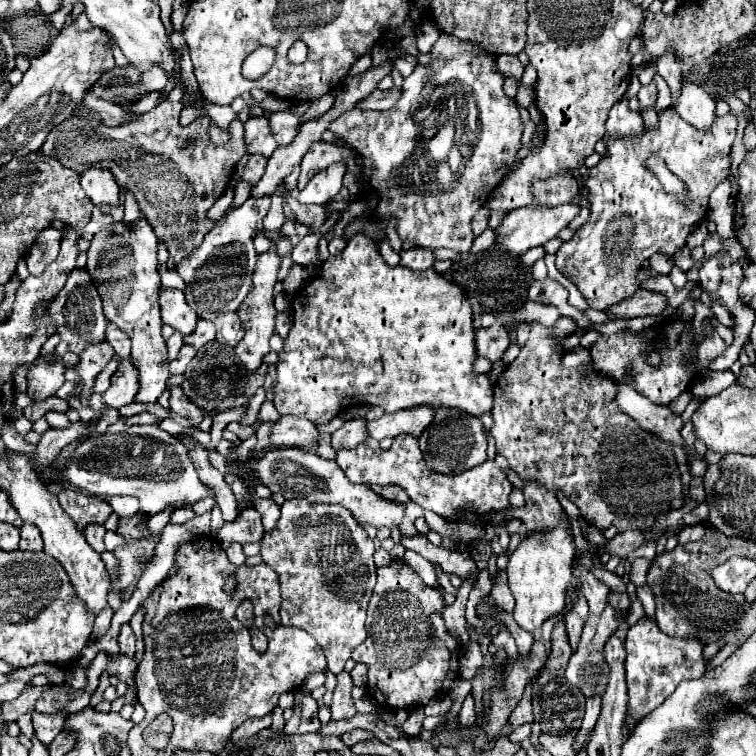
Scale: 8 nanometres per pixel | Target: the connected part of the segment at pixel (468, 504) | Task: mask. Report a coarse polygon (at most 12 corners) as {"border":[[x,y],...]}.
{"border":[[418,437],[336,453],[352,483],[396,483],[446,519],[508,507],[494,461],[454,477],[424,465]]}

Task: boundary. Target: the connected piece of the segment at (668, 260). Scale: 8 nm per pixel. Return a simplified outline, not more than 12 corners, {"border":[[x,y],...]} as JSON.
{"border":[[652,255],[650,267],[654,273],[668,273],[674,267],[670,255]]}

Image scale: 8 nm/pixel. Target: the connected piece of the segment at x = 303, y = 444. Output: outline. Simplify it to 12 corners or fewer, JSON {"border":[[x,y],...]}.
{"border":[[284,415],[272,429],[272,445],[318,451],[318,427]]}

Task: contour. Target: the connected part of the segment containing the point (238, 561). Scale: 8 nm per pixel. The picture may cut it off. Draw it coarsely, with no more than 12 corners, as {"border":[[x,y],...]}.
{"border":[[234,543],[228,548],[228,559],[235,565],[245,563],[243,547]]}

